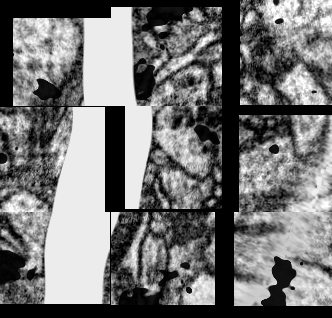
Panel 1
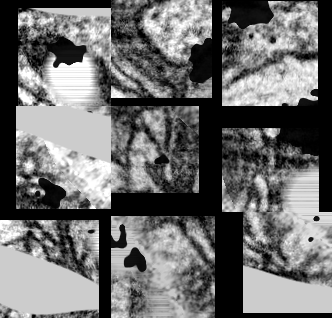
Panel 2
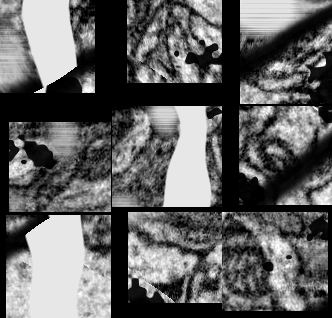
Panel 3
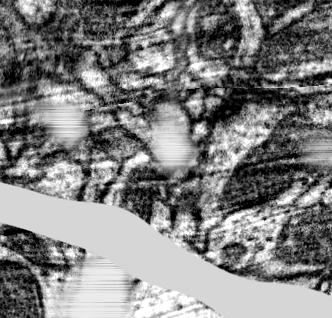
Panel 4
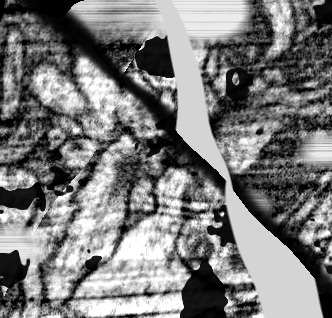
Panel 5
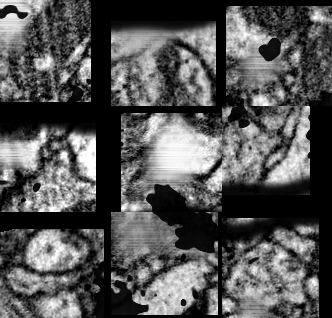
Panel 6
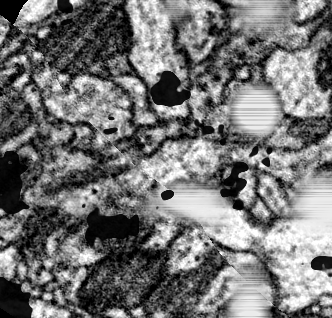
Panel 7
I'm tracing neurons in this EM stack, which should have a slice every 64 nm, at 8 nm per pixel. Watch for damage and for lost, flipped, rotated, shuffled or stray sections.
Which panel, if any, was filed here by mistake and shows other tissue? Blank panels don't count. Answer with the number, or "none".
none

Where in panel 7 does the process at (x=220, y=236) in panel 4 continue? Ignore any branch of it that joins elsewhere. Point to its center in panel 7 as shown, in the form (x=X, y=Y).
(x=207, y=268)

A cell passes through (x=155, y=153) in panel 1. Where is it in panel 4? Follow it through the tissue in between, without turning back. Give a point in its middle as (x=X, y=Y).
(x=97, y=122)

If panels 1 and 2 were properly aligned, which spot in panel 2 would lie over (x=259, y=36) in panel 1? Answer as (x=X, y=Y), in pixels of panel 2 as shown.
(x=231, y=149)

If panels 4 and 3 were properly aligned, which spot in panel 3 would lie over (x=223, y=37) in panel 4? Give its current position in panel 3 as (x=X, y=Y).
(x=250, y=265)

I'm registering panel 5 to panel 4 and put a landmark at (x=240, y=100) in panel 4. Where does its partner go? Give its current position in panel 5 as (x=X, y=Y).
(x=224, y=123)

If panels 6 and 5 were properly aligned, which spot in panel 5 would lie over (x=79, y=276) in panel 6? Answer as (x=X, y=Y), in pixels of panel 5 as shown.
(x=5, y=102)

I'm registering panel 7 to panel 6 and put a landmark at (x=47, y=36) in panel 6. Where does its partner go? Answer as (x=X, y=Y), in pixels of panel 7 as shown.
(x=77, y=228)

